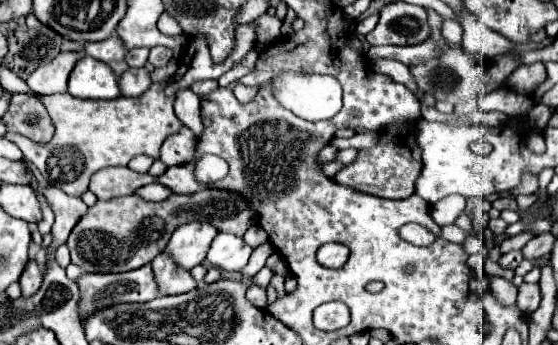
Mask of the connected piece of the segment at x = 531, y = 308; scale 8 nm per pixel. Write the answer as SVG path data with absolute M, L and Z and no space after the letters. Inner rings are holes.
M521 284L519 288L519 310L523 314L531 314L539 308L541 304L541 292L537 284Z

